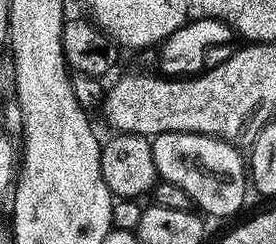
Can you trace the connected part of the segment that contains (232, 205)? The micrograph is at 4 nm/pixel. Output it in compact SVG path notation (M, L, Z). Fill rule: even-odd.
M185 131L157 135L151 140L151 145L157 176L170 185L178 185L179 189L183 189L205 216L217 215L224 219L243 205L246 161L237 148L209 135Z

